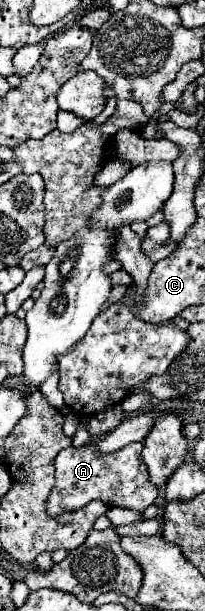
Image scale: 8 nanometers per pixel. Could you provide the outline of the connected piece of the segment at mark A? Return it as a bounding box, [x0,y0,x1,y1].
[46,443,158,517]

